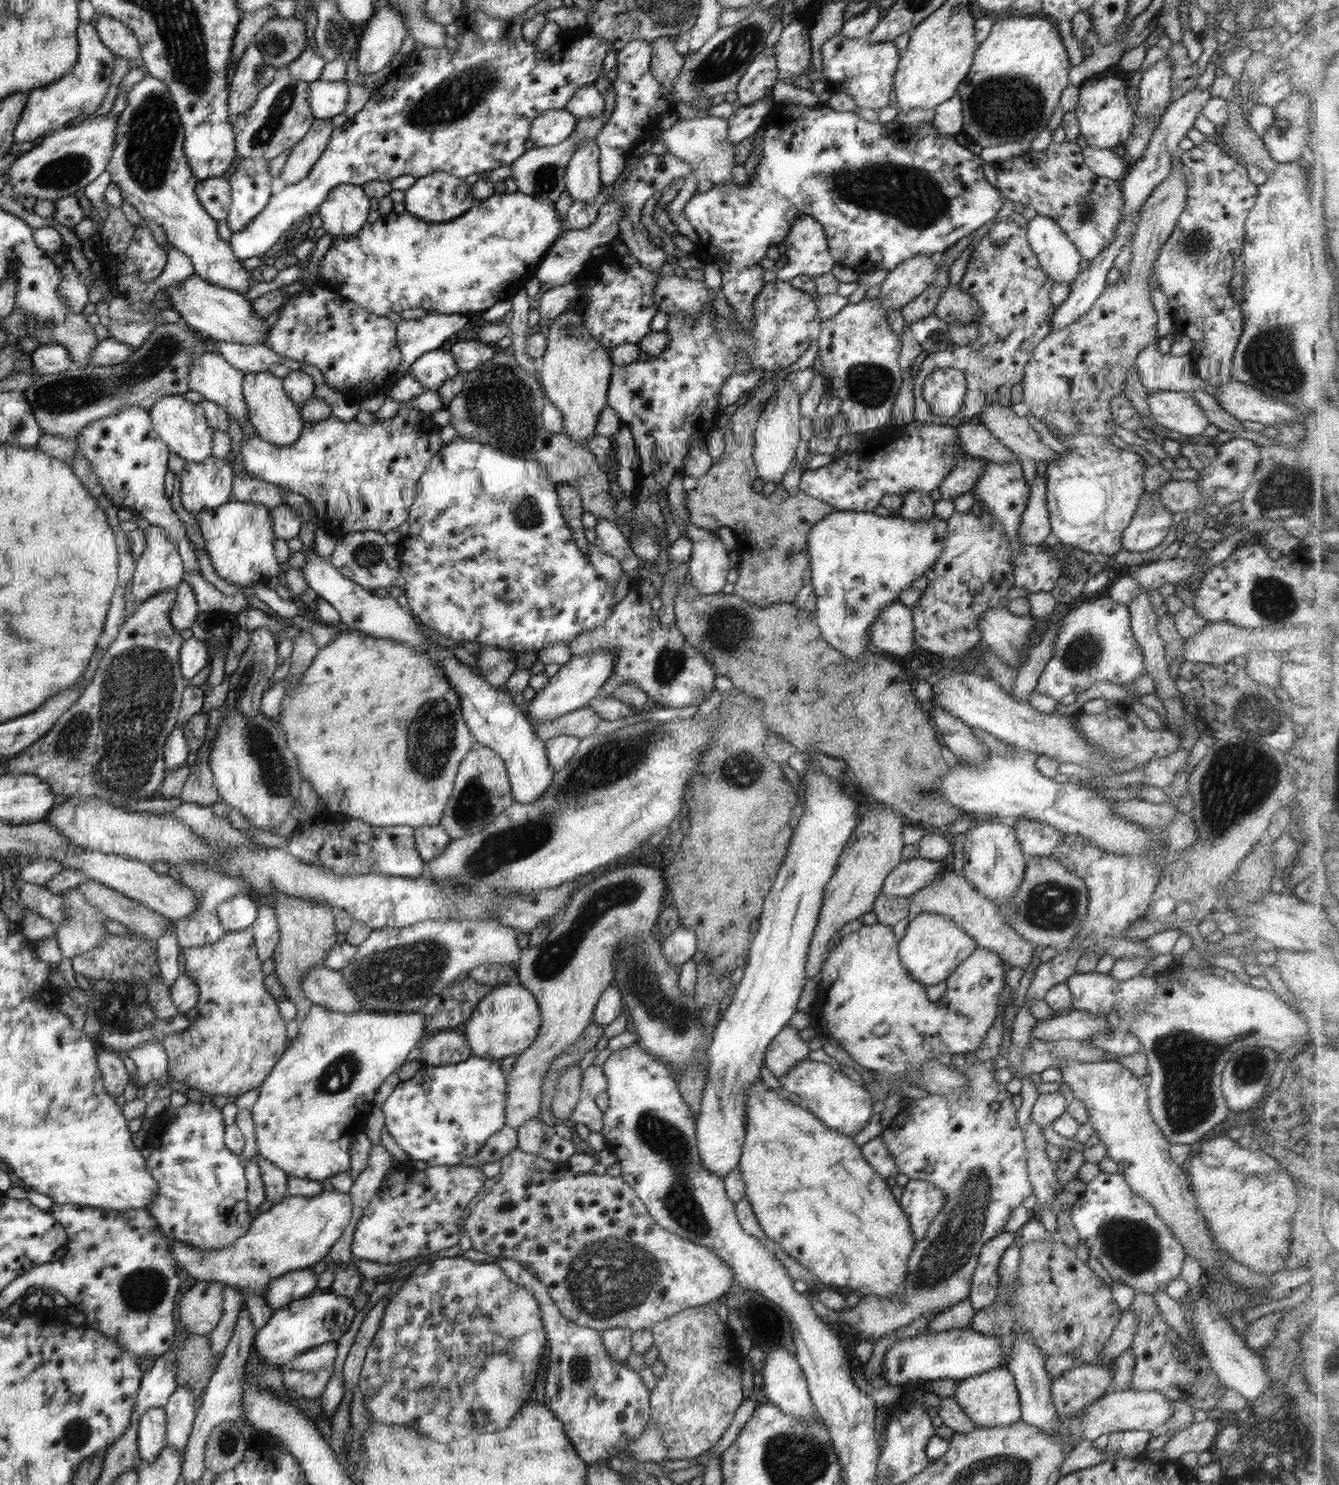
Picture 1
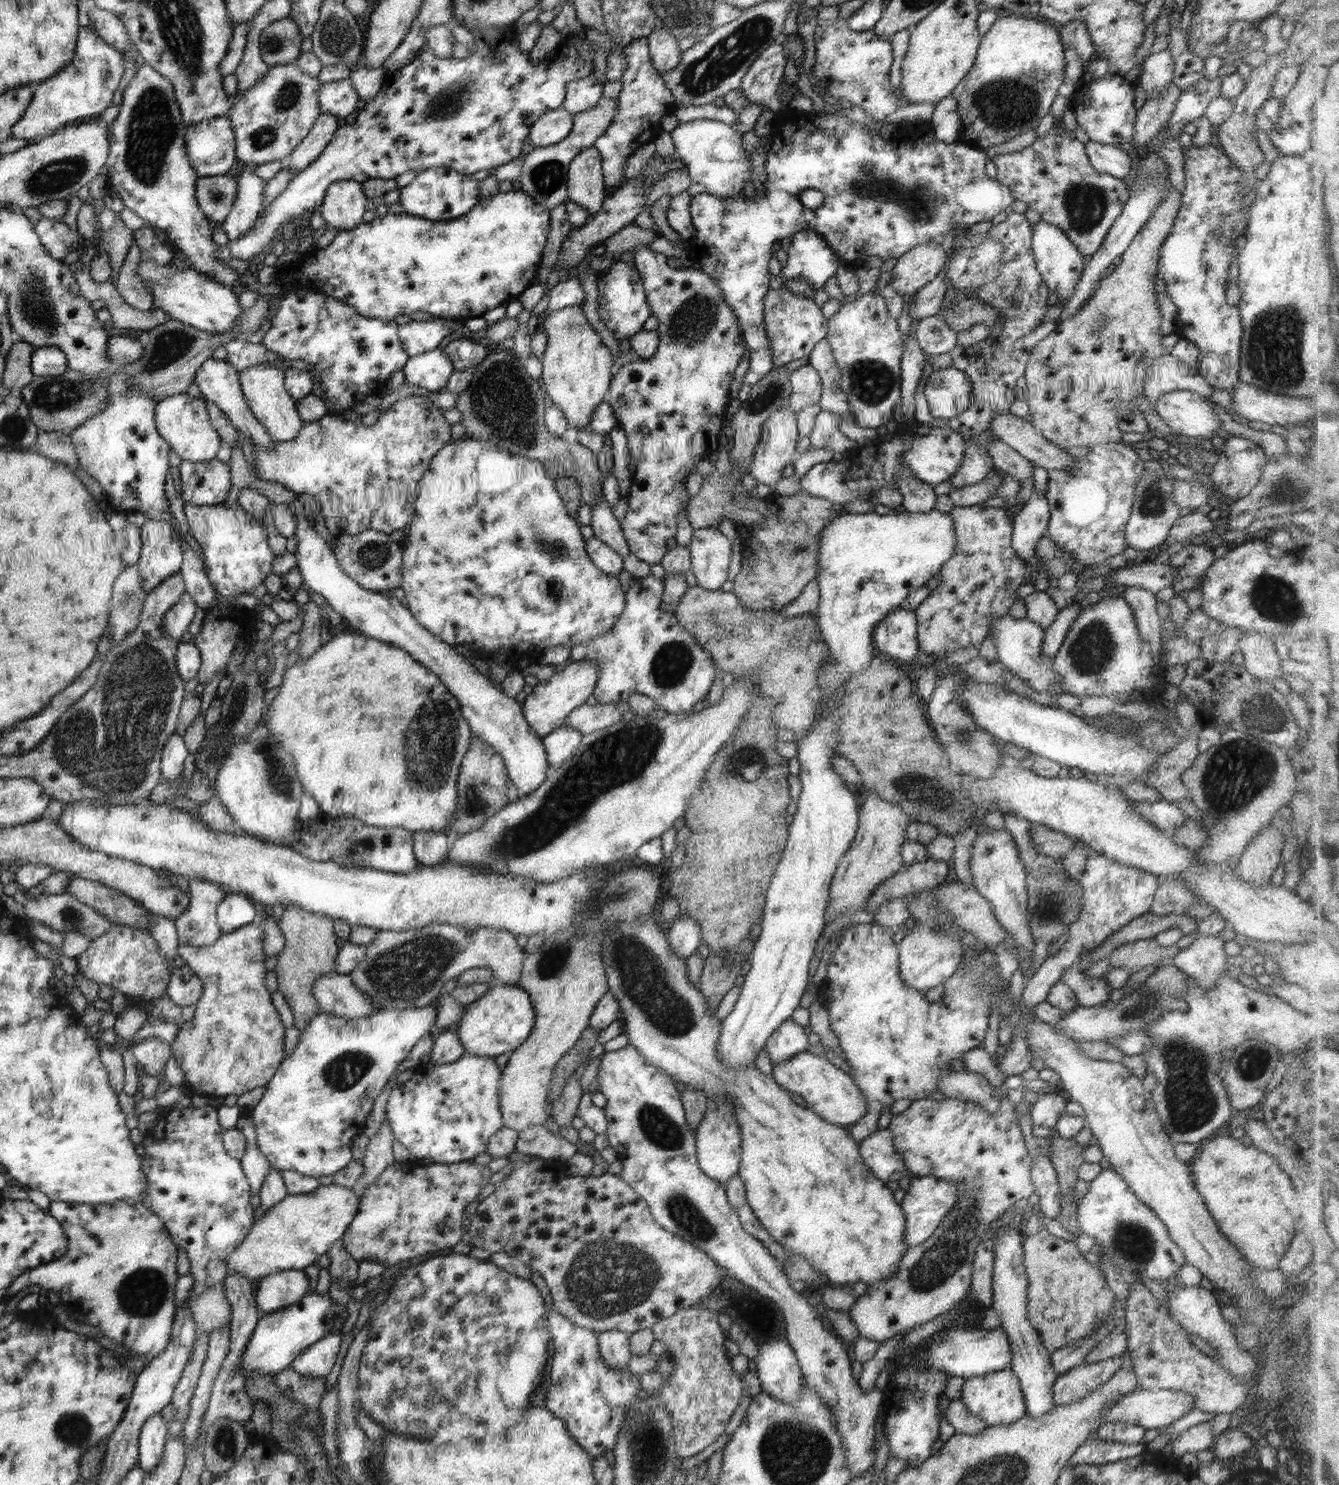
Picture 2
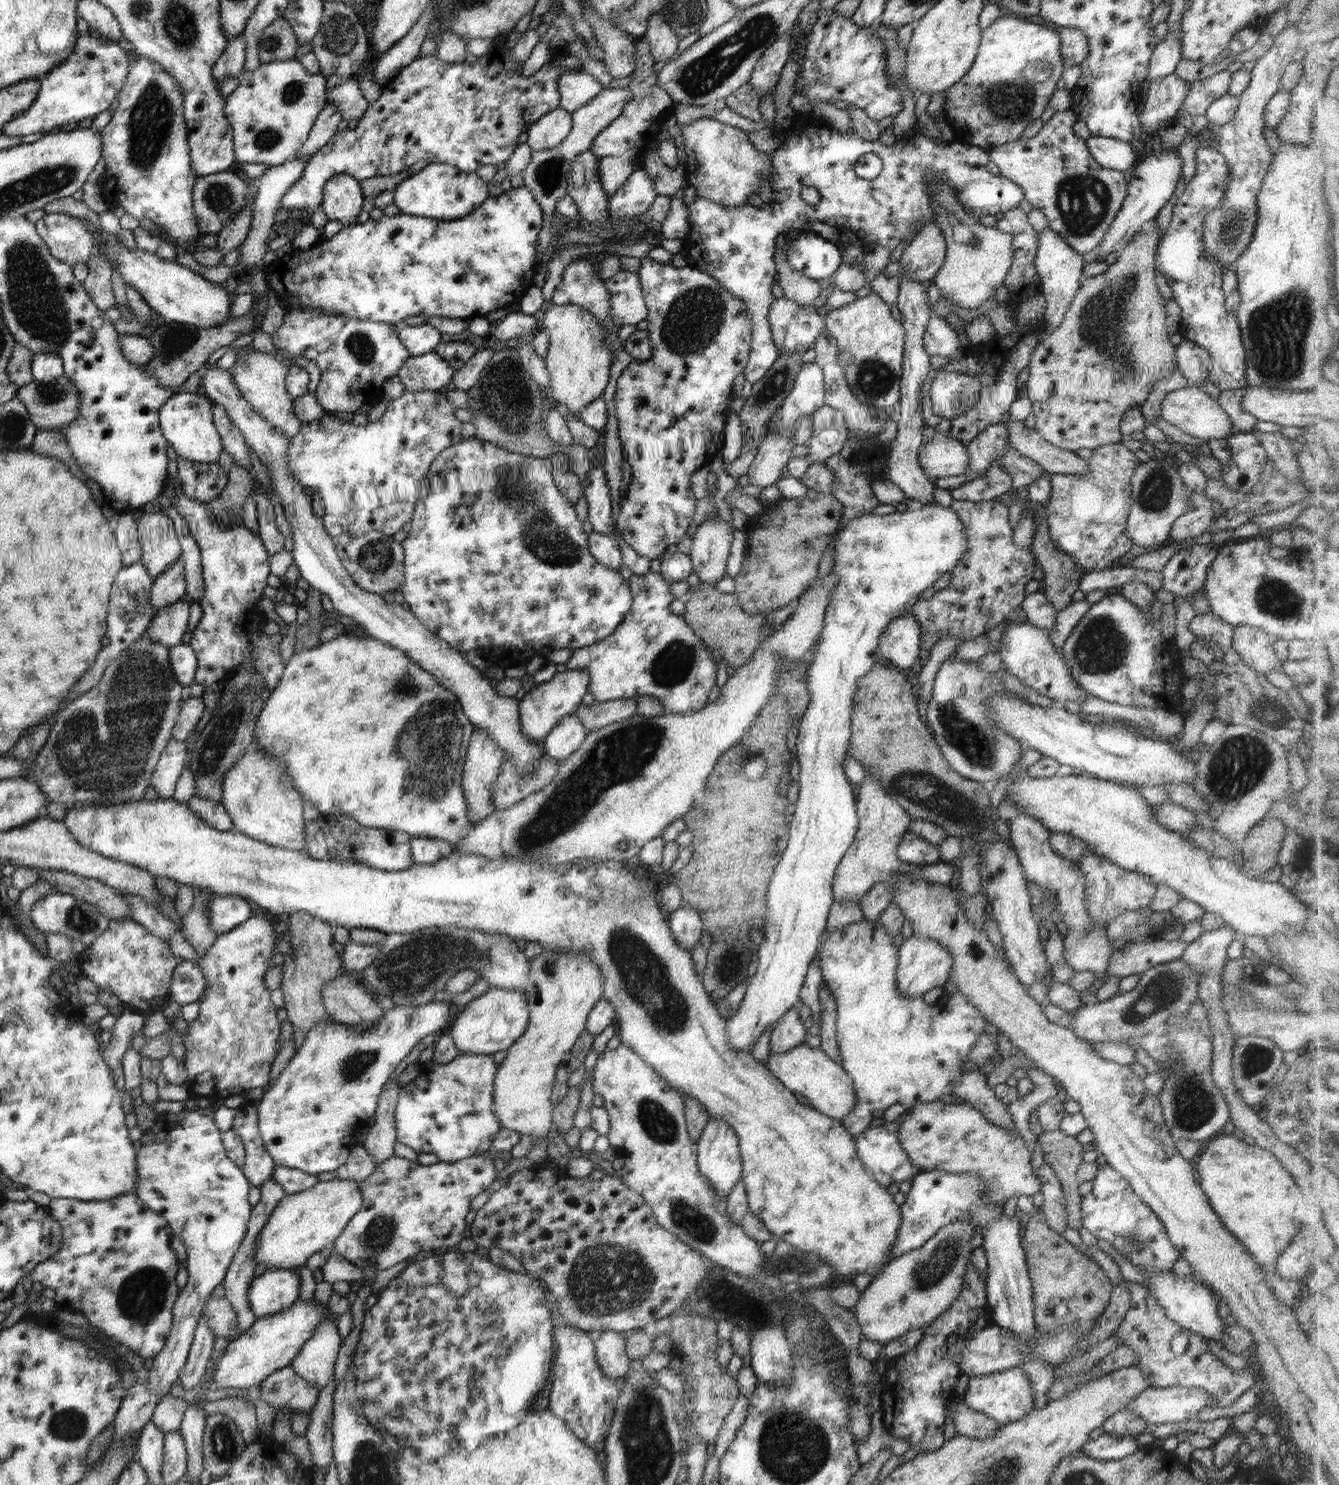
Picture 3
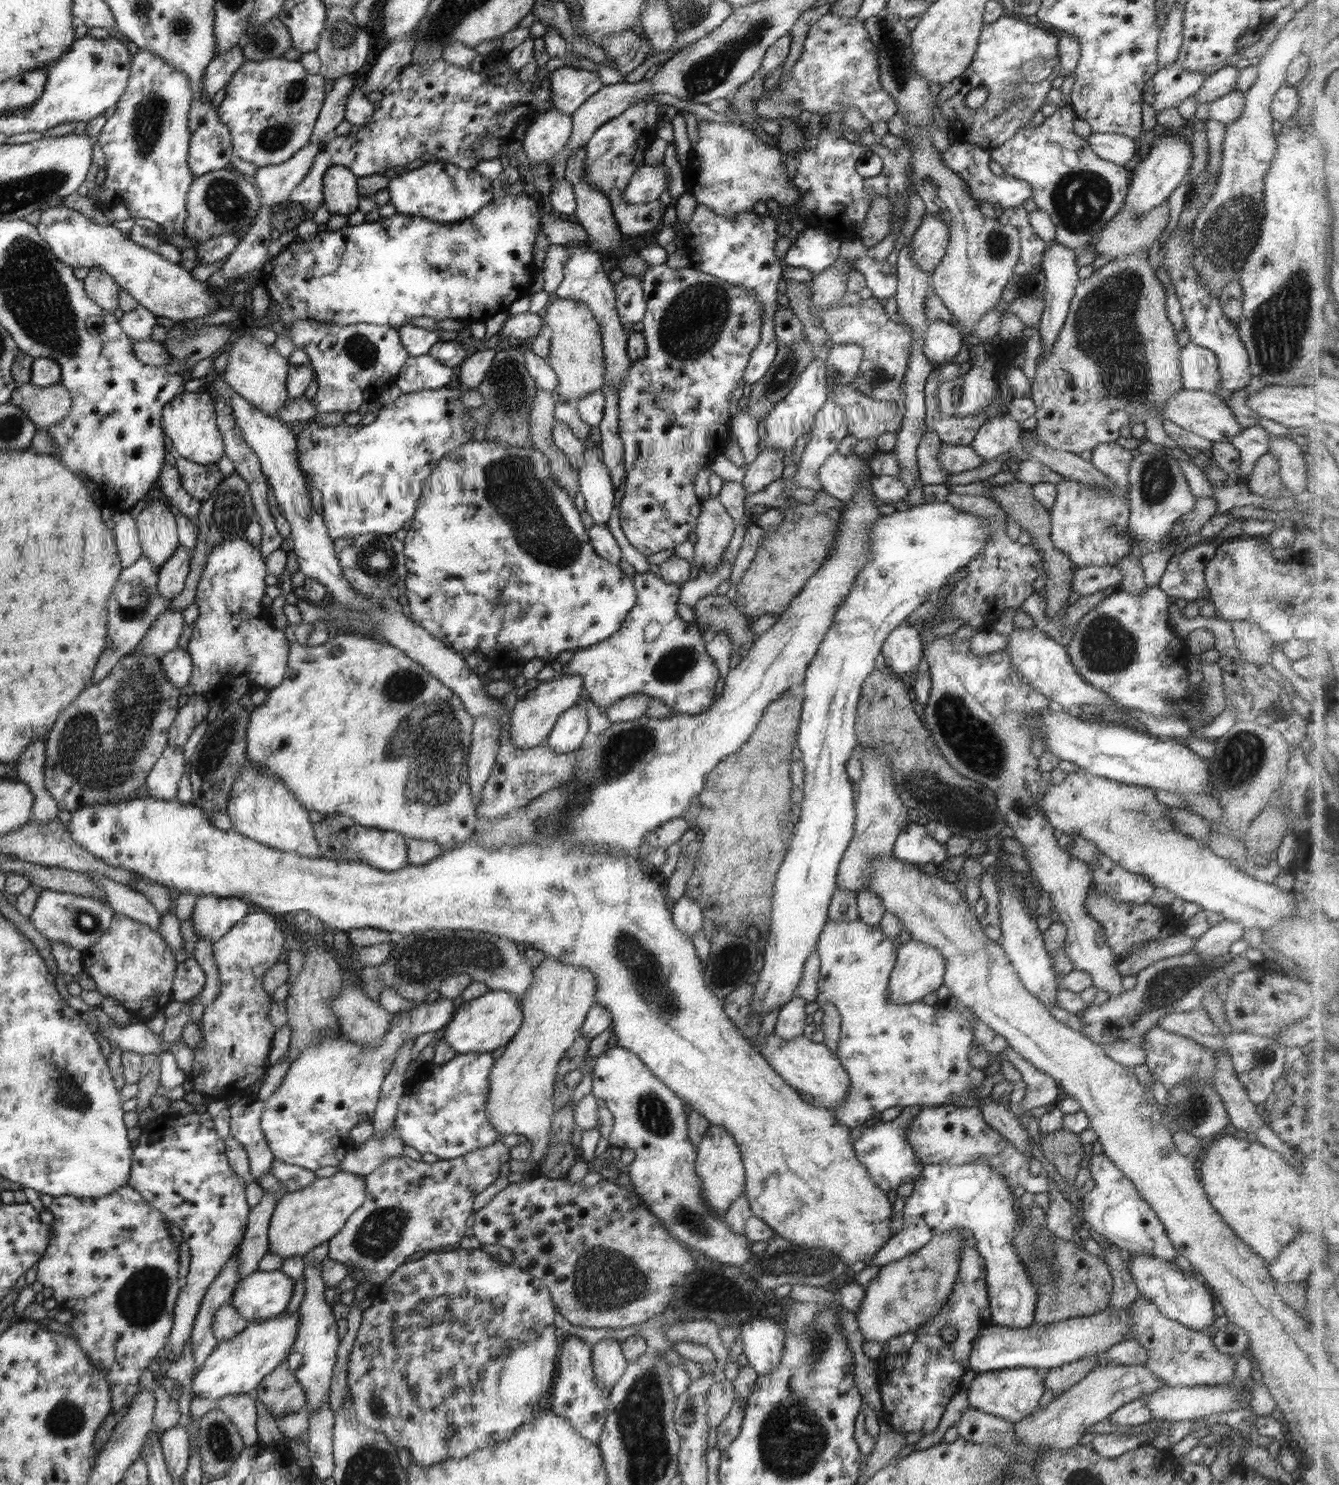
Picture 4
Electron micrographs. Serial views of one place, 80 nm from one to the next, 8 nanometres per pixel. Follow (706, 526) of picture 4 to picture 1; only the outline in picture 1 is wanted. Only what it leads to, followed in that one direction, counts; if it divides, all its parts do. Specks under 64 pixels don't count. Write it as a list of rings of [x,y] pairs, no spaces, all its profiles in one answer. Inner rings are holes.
[[[688,522],[687,537],[691,540],[691,557],[687,562],[691,585],[700,594],[722,593],[730,567],[729,551],[718,535]]]

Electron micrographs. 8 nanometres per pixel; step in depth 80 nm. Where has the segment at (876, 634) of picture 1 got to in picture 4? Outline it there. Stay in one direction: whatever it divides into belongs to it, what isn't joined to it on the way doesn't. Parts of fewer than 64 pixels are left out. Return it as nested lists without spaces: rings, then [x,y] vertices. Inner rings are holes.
[[[908,619],[895,628],[884,641],[881,654],[884,655],[887,670],[898,676],[914,672],[922,656],[920,628]]]

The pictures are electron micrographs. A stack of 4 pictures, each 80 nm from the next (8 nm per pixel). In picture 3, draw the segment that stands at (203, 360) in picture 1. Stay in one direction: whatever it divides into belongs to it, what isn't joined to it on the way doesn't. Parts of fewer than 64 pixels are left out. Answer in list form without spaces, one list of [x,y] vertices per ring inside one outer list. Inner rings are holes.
[[[214,364],[205,367],[206,372],[202,376],[200,385],[201,393],[210,399],[213,405],[222,406],[226,410],[228,418],[240,429],[245,444],[266,466],[273,490],[284,510],[286,520],[290,523],[291,537],[294,540],[291,553],[293,562],[299,568],[301,578],[304,578],[309,586],[317,588],[324,596],[328,596],[334,610],[337,610],[339,614],[352,618],[372,638],[404,651],[410,659],[418,663],[418,666],[434,675],[443,687],[453,691],[473,725],[487,730],[503,752],[511,756],[519,773],[523,775],[531,773],[535,769],[537,758],[544,753],[544,749],[542,741],[530,742],[529,738],[522,734],[521,726],[519,726],[519,702],[515,697],[498,694],[494,680],[469,663],[464,653],[451,647],[449,642],[438,638],[413,611],[408,611],[408,608],[405,610],[396,602],[386,603],[383,596],[372,594],[357,585],[349,571],[345,569],[337,550],[334,550],[332,535],[324,530],[322,520],[314,514],[310,496],[304,492],[304,488],[289,469],[288,447],[290,447],[291,438],[282,436],[272,423],[266,422],[262,415],[257,414],[241,391],[237,390],[230,369],[222,370]]]

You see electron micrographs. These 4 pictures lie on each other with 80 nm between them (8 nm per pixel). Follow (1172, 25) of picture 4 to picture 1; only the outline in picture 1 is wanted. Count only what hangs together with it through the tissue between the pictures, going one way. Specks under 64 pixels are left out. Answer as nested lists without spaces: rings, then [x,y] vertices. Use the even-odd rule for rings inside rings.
[[[1162,59],[1150,65],[1142,72],[1139,88],[1141,98],[1139,107],[1135,109],[1136,118],[1160,119],[1171,99],[1172,69],[1168,59]]]

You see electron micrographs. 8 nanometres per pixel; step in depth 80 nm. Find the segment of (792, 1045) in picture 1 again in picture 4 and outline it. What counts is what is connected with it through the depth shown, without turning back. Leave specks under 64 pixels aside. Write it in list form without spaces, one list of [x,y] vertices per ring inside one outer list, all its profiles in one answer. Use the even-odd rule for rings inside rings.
[[[796,997],[781,1006],[773,1032],[787,1041],[802,1035],[808,1018],[804,1011],[806,1005],[804,998]]]

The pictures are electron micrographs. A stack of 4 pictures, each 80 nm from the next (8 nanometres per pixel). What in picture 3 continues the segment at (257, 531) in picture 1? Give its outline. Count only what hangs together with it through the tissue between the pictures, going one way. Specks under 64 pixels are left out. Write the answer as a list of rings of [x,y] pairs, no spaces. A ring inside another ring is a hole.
[[[171,480],[174,488],[173,508],[189,526],[191,535],[201,550],[203,595],[198,600],[202,617],[192,631],[190,646],[197,657],[194,683],[206,688],[214,682],[232,678],[244,660],[252,657],[256,673],[272,691],[282,680],[286,670],[286,650],[282,650],[284,636],[269,635],[261,631],[266,620],[256,603],[266,598],[266,587],[270,586],[269,556],[257,532],[244,524],[221,526],[206,509],[206,504],[189,497],[178,483]]]

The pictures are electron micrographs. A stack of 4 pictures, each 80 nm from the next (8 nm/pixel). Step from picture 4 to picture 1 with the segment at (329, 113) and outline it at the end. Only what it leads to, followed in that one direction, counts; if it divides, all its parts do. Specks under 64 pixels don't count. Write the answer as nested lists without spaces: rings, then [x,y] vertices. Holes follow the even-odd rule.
[[[318,119],[298,145],[294,145],[280,174],[286,185],[302,182],[328,148],[333,130],[331,119]]]

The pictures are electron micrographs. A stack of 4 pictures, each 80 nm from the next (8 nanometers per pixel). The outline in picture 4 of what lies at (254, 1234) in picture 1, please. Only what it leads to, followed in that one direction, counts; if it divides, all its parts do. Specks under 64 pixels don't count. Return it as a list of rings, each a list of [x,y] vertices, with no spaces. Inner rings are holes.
[[[341,1170],[326,1178],[316,1177],[316,1180],[304,1188],[294,1192],[287,1192],[275,1206],[272,1213],[269,1229],[269,1252],[282,1256],[283,1261],[291,1256],[304,1256],[318,1244],[329,1241],[345,1228],[346,1221],[357,1212],[368,1196],[368,1187],[365,1185],[365,1177],[359,1174]]]

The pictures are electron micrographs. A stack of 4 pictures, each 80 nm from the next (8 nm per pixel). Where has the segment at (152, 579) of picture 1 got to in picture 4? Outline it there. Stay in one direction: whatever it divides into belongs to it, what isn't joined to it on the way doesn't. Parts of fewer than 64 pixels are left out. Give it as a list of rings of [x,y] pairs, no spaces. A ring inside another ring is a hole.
[[[164,499],[150,501],[145,510],[135,518],[143,556],[156,565],[164,565],[177,552],[176,511]]]

